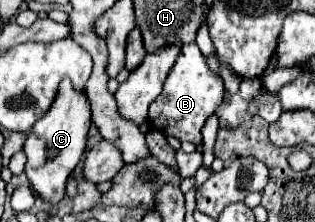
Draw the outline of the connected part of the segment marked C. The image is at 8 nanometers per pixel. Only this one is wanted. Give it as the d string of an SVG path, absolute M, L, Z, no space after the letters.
M62 79L54 105L44 113L42 119L34 123L24 143L24 153L28 157L24 173L28 175L32 189L44 201L50 201L50 203L62 201L66 179L74 171L74 167L78 165L86 149L88 129L90 129L90 103L86 93L74 89L70 79Z

